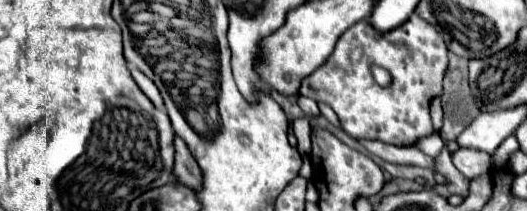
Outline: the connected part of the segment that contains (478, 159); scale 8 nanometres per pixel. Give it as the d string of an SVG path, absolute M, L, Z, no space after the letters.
M459 148L453 154L453 164L457 166L459 172L463 172L469 180L485 174L491 170L491 156L487 152L479 150L469 150L469 148Z

